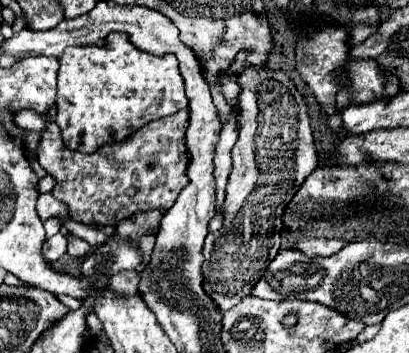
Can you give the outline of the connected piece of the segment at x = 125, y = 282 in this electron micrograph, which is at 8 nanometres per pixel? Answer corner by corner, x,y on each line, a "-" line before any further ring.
122,271
122,275
112,277
110,287
122,295
136,295
138,293
138,281
140,281
140,275
136,271

